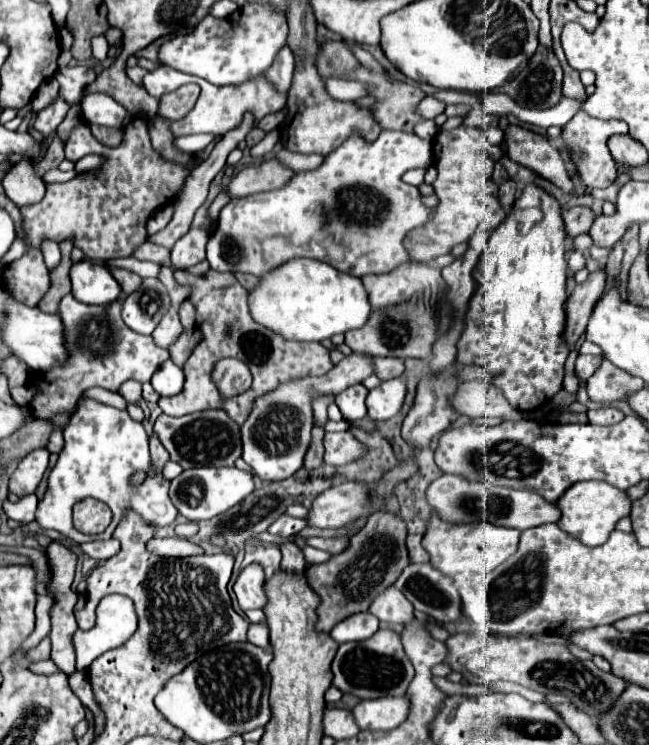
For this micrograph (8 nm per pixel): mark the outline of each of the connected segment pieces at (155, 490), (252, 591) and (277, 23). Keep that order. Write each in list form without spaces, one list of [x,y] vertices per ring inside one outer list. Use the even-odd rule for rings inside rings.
[[[81,396],[75,414],[69,420],[69,426],[63,430],[63,438],[65,446],[59,454],[55,468],[49,474],[47,492],[35,512],[35,520],[41,528],[57,530],[77,544],[83,544],[91,540],[109,540],[127,512],[139,514],[153,528],[163,528],[175,522],[179,512],[175,510],[167,494],[169,480],[161,472],[151,474],[153,464],[149,456],[149,440],[141,422],[131,420],[131,416],[123,410]],[[135,472],[147,474],[147,478],[139,486],[131,484],[131,476]],[[89,496],[105,502],[113,512],[109,528],[99,536],[87,536],[73,528],[71,510],[75,502]]]
[[[253,562],[241,570],[233,590],[235,590],[235,596],[243,610],[261,608],[267,602],[265,592],[263,592],[263,582],[265,582],[265,574],[257,562]]]
[[[245,2],[227,18],[205,16],[191,34],[175,36],[161,44],[157,60],[161,66],[195,74],[217,86],[241,84],[257,74],[263,74],[275,60],[277,48],[285,44],[287,22],[285,16],[263,2]],[[283,36],[283,38],[281,38]]]

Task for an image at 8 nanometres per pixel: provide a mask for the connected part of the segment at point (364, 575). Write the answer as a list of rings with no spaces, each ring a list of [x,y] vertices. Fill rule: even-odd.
[[[375,512],[369,516],[365,528],[351,538],[351,544],[345,552],[333,556],[325,564],[313,564],[307,568],[307,580],[311,588],[321,596],[321,606],[317,608],[319,622],[317,630],[329,632],[335,624],[339,624],[343,618],[369,610],[375,596],[379,596],[385,588],[391,586],[399,578],[399,574],[409,566],[411,562],[429,562],[429,554],[421,546],[421,534],[409,534],[405,522],[387,512]],[[407,538],[407,548],[405,548]]]

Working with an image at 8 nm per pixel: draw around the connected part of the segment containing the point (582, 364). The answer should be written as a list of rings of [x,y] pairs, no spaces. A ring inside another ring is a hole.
[[[579,354],[575,362],[575,372],[579,378],[589,378],[601,366],[601,362],[603,362],[601,356],[581,356]]]

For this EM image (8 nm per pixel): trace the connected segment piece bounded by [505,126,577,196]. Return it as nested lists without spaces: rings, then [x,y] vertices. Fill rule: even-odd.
[[[509,126],[505,132],[505,142],[507,142],[507,156],[513,162],[517,162],[517,164],[533,170],[541,178],[553,182],[565,194],[577,196],[575,186],[565,170],[565,162],[561,160],[559,150],[553,148],[547,142],[547,138],[537,136],[519,126]]]

